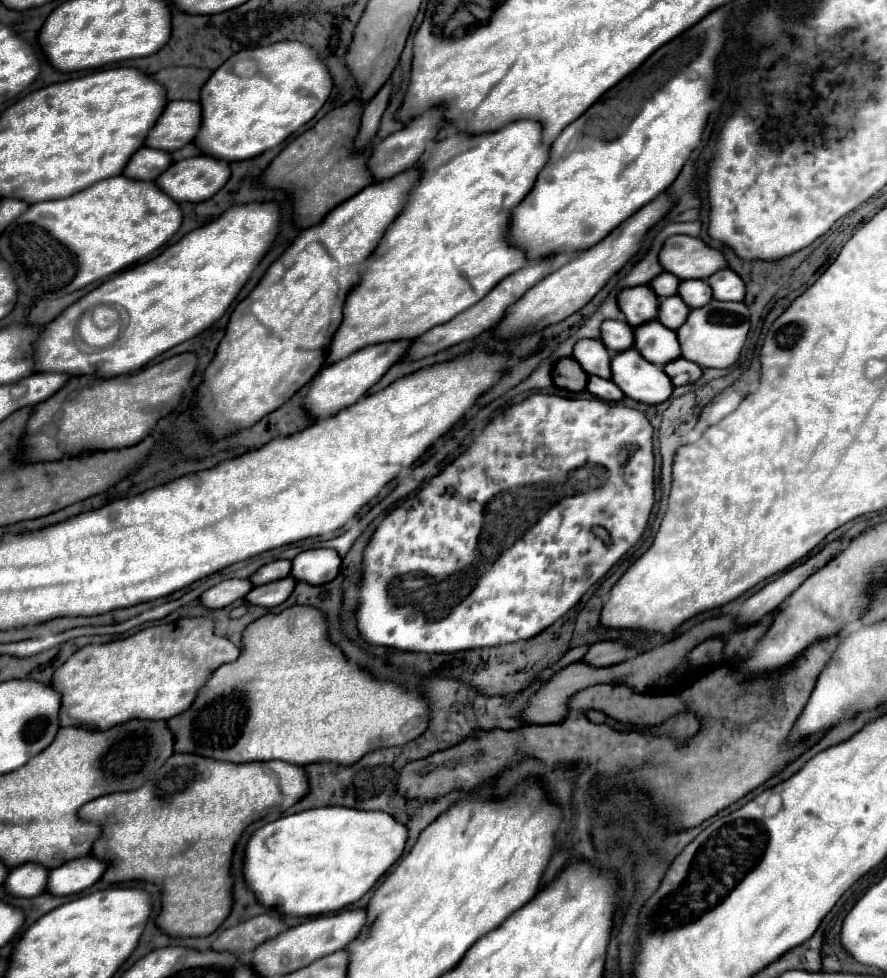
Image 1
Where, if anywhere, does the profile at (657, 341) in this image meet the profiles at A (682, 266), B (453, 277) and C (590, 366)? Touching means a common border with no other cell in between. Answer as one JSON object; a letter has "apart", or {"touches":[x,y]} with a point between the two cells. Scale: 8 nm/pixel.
{"A":"apart","B":"apart","C":"apart"}

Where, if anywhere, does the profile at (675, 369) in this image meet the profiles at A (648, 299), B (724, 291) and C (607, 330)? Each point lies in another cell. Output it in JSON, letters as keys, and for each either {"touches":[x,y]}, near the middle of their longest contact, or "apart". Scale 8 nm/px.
{"A":"apart","B":"apart","C":"apart"}

